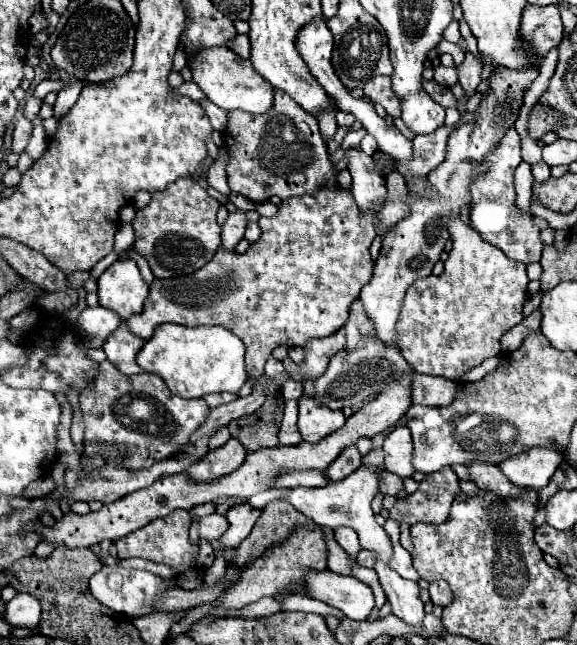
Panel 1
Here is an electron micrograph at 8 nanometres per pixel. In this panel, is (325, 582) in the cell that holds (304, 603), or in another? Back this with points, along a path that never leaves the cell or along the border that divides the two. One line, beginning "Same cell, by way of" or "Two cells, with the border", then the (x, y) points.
Two cells, with the border (309, 596), (312, 597), (314, 600), (326, 603), (331, 607), (340, 609), (346, 615), (346, 618)

